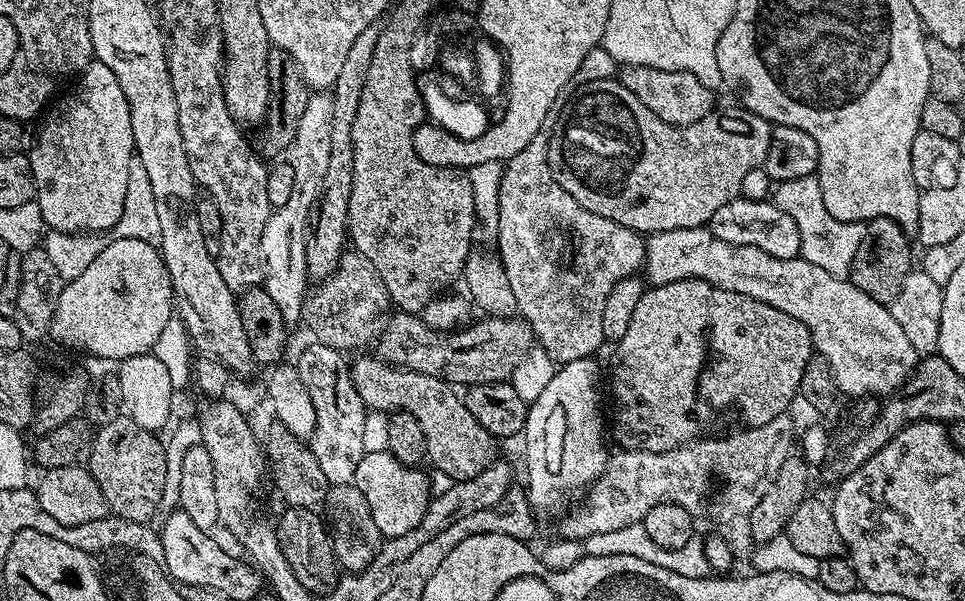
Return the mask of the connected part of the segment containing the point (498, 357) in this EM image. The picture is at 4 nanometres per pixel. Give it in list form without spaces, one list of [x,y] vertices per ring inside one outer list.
[[[397,311],[395,315],[383,325],[384,333],[382,328],[375,355],[387,364],[437,376],[453,386],[511,381],[514,370],[528,359],[534,348],[532,327],[515,315],[480,318],[484,320],[453,331],[436,331],[419,315],[410,312]]]

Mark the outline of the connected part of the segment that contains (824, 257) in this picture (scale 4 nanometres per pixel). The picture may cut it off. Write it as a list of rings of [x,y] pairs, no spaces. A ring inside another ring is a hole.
[[[816,176],[779,181],[774,188],[774,203],[783,212],[790,214],[790,218],[794,218],[794,226],[798,226],[800,235],[802,259],[814,266],[822,266],[822,270],[830,274],[843,277],[846,272],[846,253],[850,246],[862,242],[865,225],[834,219],[830,210],[826,210],[826,202],[822,202],[822,186]],[[844,251],[846,251],[845,256]]]

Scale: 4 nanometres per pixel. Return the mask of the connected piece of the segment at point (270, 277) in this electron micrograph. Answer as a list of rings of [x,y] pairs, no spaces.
[[[316,90],[306,102],[306,111],[298,122],[298,134],[294,134],[294,142],[290,149],[290,162],[294,166],[294,190],[290,193],[281,208],[273,208],[266,222],[266,230],[262,230],[262,258],[264,259],[263,287],[274,302],[278,302],[278,310],[282,310],[282,318],[290,326],[301,323],[300,310],[304,305],[304,297],[310,288],[308,267],[306,266],[306,246],[310,235],[310,217],[316,207],[318,190],[322,190],[322,178],[326,178],[326,169],[330,166],[330,117],[334,110],[331,91]]]

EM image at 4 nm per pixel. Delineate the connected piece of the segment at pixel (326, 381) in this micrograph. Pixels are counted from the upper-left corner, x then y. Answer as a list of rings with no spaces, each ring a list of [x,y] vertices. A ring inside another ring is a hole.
[[[315,342],[309,345],[300,357],[295,357],[294,363],[298,374],[302,374],[302,382],[306,382],[306,390],[310,390],[310,402],[314,402],[316,425],[310,437],[310,447],[329,485],[350,484],[355,481],[358,462],[362,462],[365,454],[362,430],[366,430],[369,409],[364,407],[354,386],[345,353]]]

